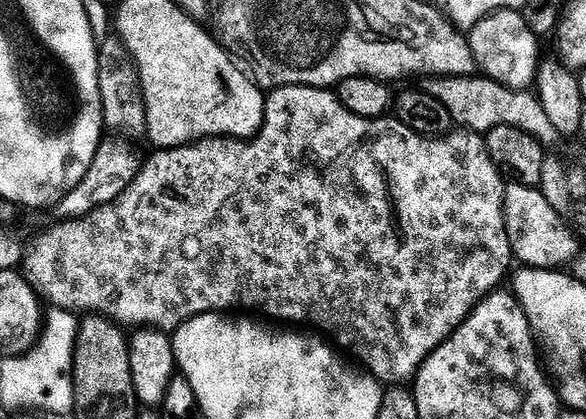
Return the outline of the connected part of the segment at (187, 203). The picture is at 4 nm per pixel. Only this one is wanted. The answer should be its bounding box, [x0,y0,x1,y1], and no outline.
[22,86,514,384]

